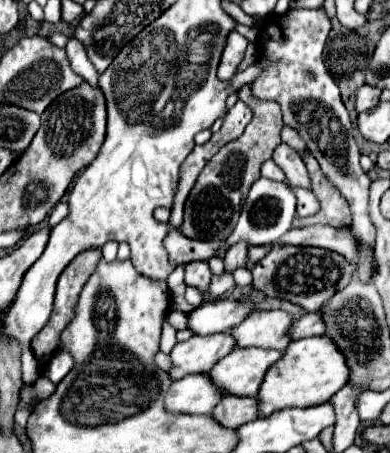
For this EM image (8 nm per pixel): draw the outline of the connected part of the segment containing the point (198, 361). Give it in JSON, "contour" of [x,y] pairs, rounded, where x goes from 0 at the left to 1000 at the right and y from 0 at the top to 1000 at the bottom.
{"contour":[[[592,733],[490,742],[485,751],[449,759],[449,768],[438,773],[444,812],[433,817],[433,826],[444,839],[459,839],[495,821],[536,821],[592,773],[603,773],[603,751],[592,751]]]}

